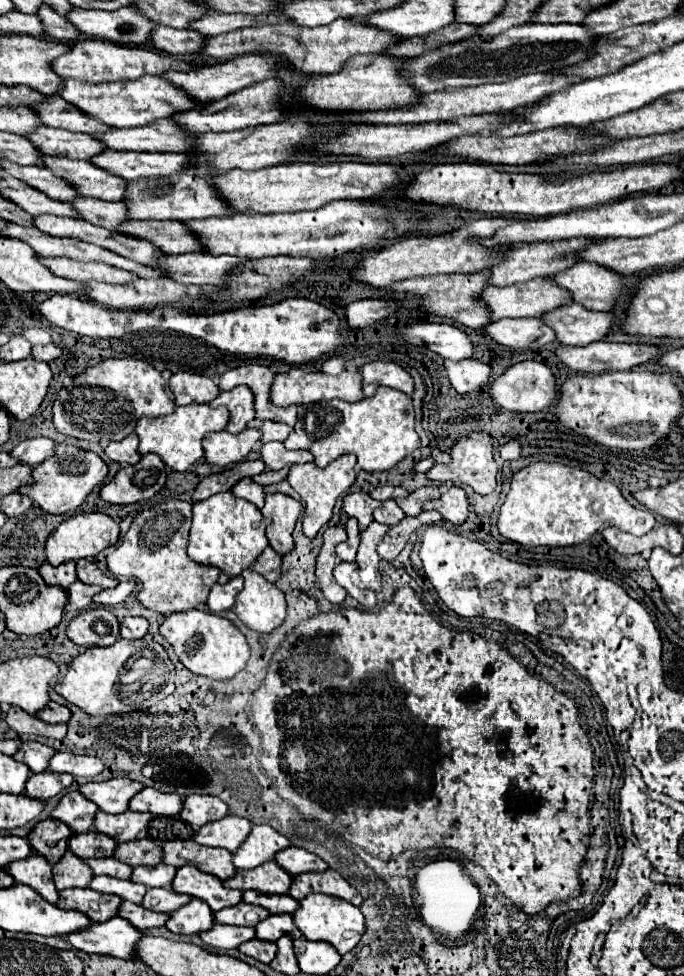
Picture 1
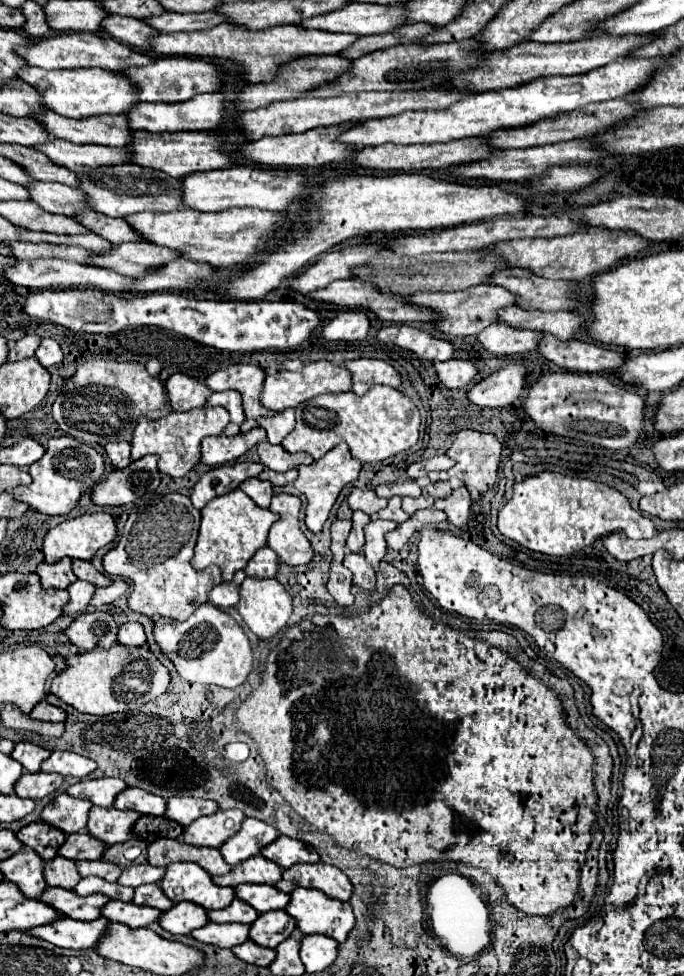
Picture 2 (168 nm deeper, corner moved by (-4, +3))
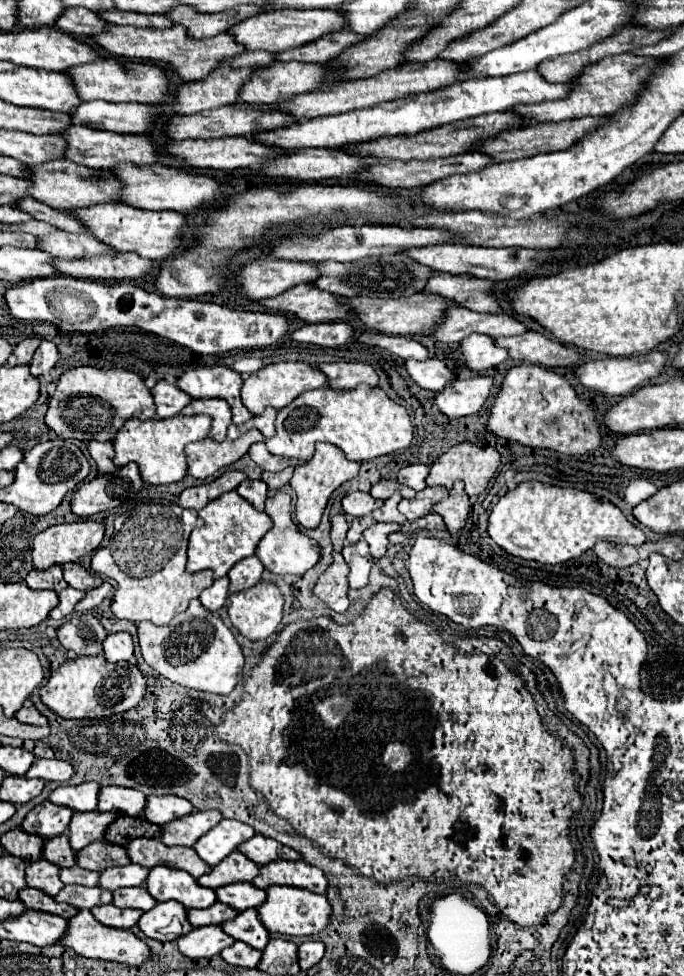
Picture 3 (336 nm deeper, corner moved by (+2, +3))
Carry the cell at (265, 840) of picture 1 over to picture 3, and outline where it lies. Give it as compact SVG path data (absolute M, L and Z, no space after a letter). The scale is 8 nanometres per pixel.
M222 819L216 827L212 827L204 837L200 837L194 845L196 853L208 863L218 865L222 859L226 859L232 851L238 851L238 845L252 839L256 831L234 819Z

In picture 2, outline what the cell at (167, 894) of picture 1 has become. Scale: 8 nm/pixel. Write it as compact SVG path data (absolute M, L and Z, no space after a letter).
M140 885L140 887L136 887L132 903L134 905L156 907L160 911L168 911L172 907L172 901L168 901L168 897L164 897L164 893L158 885Z

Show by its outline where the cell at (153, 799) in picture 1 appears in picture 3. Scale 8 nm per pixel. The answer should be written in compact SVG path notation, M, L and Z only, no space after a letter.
M108 785L100 789L98 811L112 811L118 815L138 817L144 813L144 807L146 807L146 795L138 793L136 789L118 785Z

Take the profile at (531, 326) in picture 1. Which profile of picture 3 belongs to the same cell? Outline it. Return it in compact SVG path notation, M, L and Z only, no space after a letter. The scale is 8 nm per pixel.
M474 333L470 337L466 337L462 343L462 353L464 353L464 361L470 369L474 371L484 371L490 367L500 365L502 361L508 359L506 349L494 345L494 339L490 335L482 335L482 333Z

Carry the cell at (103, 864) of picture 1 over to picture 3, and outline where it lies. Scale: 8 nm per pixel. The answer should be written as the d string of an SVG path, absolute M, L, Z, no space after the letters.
M74 865L74 867L66 867L66 869L60 869L60 879L62 879L64 885L68 885L68 883L78 883L78 885L94 887L94 885L98 885L98 877L100 877L98 871L82 869L82 867L78 867L78 865Z

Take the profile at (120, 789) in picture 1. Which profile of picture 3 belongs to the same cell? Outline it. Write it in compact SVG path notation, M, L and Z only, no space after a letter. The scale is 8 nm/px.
M80 783L80 785L60 785L48 797L56 805L66 805L72 811L94 811L98 805L98 783Z

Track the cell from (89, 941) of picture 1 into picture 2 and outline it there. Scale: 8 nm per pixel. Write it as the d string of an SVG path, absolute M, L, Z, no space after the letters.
M60 917L48 925L28 929L26 933L36 939L48 941L56 947L64 947L64 949L94 949L106 925L108 925L106 917L88 921L88 923L76 921L70 917Z

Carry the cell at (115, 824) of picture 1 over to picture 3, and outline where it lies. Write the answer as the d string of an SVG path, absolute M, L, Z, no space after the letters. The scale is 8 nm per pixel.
M90 811L90 813L74 813L68 829L70 845L74 851L84 849L86 845L104 839L106 829L110 823L116 821L116 813L102 813L102 811Z

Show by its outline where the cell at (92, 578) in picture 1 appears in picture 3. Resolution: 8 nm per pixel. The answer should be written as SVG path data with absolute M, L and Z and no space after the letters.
M64 563L62 569L64 569L64 579L66 579L66 583L68 583L70 587L74 587L74 589L90 591L90 589L102 585L100 575L86 571L80 563Z

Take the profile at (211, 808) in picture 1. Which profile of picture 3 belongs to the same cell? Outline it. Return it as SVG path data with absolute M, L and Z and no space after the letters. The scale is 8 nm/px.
M152 795L152 797L148 797L144 817L150 823L166 825L166 823L170 823L174 819L190 815L190 811L194 811L194 807L190 805L190 801L186 801L182 797L174 797L174 795L156 797L156 795Z

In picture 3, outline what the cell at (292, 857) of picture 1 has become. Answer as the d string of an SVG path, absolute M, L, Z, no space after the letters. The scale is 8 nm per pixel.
M254 835L250 841L242 843L238 847L238 851L242 851L248 859L252 859L254 863L258 865L268 865L270 861L278 861L278 859L302 859L298 855L298 851L292 851L290 847L274 841L274 839L268 839L264 835Z

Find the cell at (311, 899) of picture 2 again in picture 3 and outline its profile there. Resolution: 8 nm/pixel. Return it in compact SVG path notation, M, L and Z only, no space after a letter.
M272 885L266 889L266 893L268 893L268 899L264 905L258 907L258 913L268 931L282 933L282 935L316 935L330 925L332 905L326 899L326 895L316 895L306 889L282 887L282 885L280 887Z

